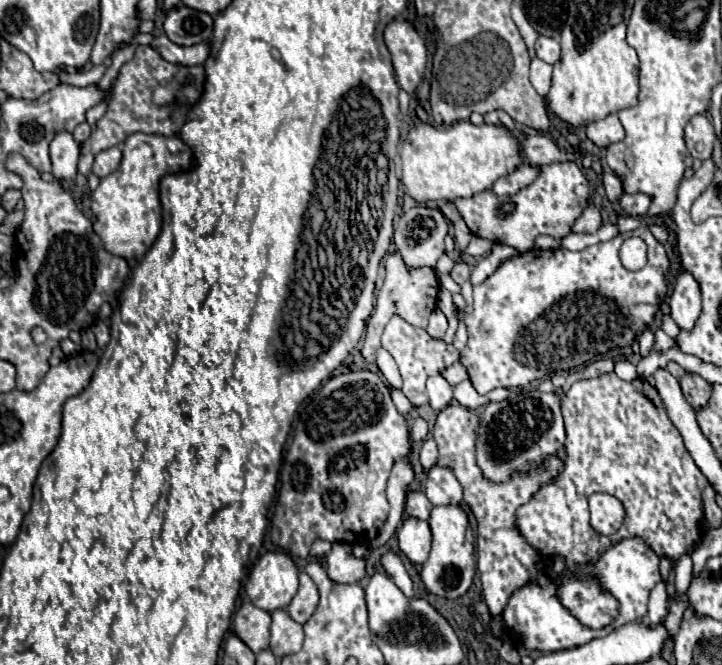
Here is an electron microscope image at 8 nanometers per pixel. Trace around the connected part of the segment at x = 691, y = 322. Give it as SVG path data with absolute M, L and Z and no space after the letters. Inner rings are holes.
M682 273L676 279L674 291L670 295L670 317L682 331L692 331L700 313L702 313L702 301L700 301L700 285L690 273Z

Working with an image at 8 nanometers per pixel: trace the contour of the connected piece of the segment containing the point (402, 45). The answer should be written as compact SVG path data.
M392 21L384 31L396 77L406 93L414 93L426 67L424 39L406 21Z

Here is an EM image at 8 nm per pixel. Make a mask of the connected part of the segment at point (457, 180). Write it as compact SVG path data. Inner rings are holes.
M460 121L440 131L430 123L418 123L400 145L400 179L404 191L418 203L472 197L490 189L496 179L512 173L518 163L522 163L518 139L500 125L484 123L478 127L470 121Z

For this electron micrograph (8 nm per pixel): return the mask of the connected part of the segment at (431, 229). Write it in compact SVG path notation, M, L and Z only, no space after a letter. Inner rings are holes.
M418 205L410 211L406 211L396 229L394 229L394 245L396 251L400 253L402 261L410 269L420 269L420 267L436 267L438 257L444 253L444 237L448 233L448 223L444 215L438 209L428 209L424 205Z

